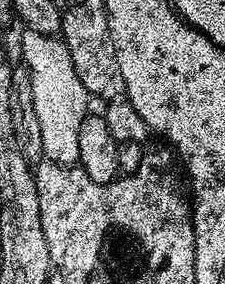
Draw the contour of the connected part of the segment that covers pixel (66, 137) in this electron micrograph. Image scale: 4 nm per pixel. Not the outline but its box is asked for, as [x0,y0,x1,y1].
[21,28,92,165]

